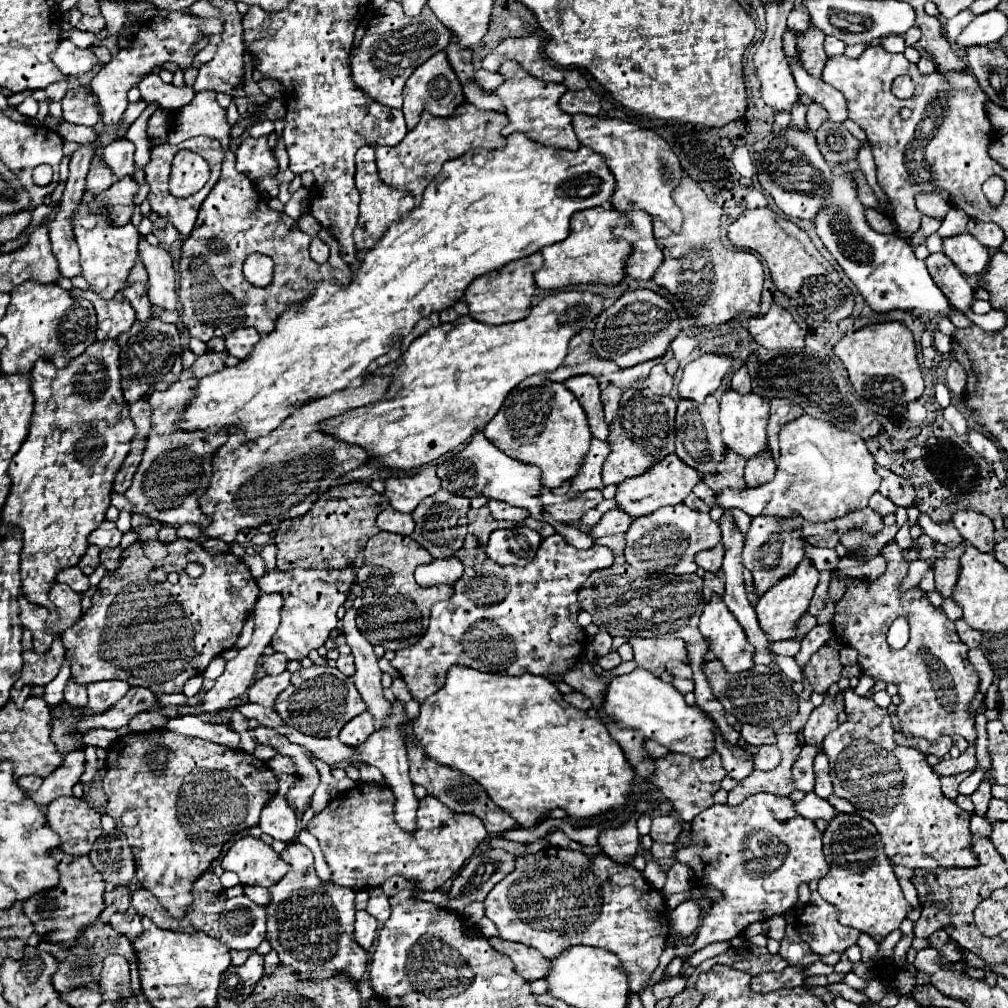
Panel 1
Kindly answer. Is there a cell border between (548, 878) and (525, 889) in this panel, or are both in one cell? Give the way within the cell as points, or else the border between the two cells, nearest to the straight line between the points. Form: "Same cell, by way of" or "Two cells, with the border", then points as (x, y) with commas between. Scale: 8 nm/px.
Same cell, by way of (538, 886)

